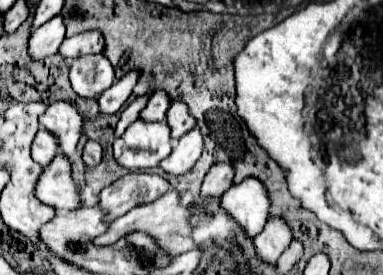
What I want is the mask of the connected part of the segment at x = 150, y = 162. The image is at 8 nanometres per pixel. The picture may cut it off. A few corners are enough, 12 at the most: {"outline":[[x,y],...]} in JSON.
{"outline":[[138,120],[114,140],[128,170],[156,168],[170,152],[166,122]]}

